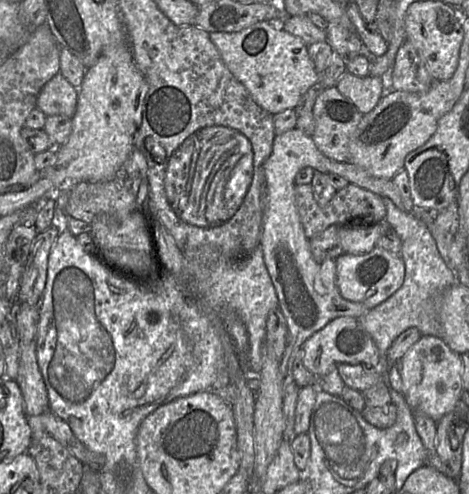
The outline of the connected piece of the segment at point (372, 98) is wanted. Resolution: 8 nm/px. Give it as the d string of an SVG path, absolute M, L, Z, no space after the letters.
M346 71L336 88L343 96L349 98L362 114L367 114L382 98L383 77L358 77Z

